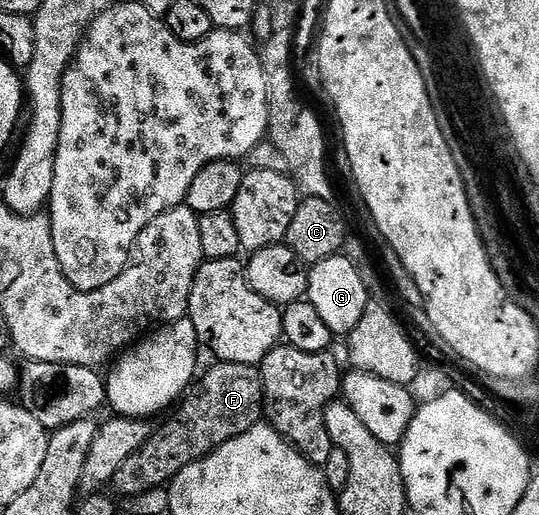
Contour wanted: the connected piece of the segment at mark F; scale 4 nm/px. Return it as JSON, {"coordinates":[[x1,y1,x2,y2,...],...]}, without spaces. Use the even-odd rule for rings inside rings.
{"coordinates":[[217,361,212,365,216,366,210,367,205,374,203,371,199,375,198,381,191,387,187,397,171,411,172,418,166,419,160,427,156,426,151,431,149,439,136,452,122,461,122,466,118,468,117,474,111,480,111,485,116,486,118,493,144,494,147,490,154,489,155,486,165,487,171,483,178,472,182,472,182,468,202,460,210,452,214,452,219,446,226,444,226,440,234,440,234,436,242,436,242,432,250,432,250,428,261,425,262,419,265,417,264,381,259,369,250,364,222,361]]}

